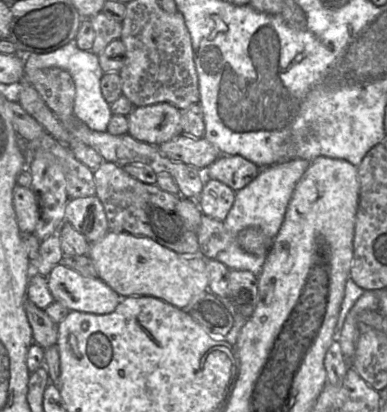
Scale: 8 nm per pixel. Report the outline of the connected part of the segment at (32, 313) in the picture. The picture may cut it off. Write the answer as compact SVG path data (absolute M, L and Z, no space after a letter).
M25 296L24 310L32 328L34 343L44 349L57 344L58 324Z

